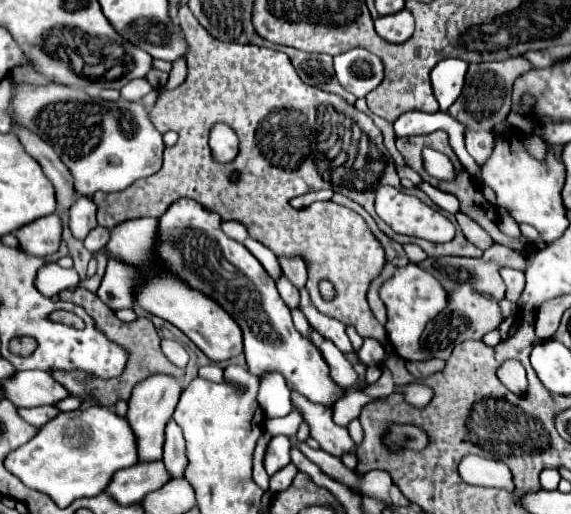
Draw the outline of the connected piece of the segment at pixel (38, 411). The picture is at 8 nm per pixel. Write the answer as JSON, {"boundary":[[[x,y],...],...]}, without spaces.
{"boundary":[[[38,406],[38,408],[18,408],[18,414],[20,418],[24,418],[28,424],[40,428],[44,426],[48,420],[52,420],[58,410],[54,406]]]}

